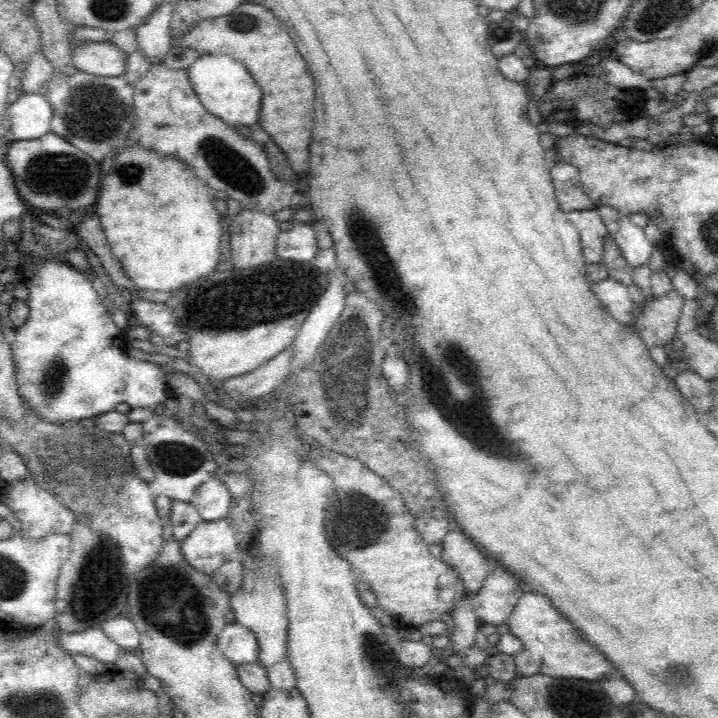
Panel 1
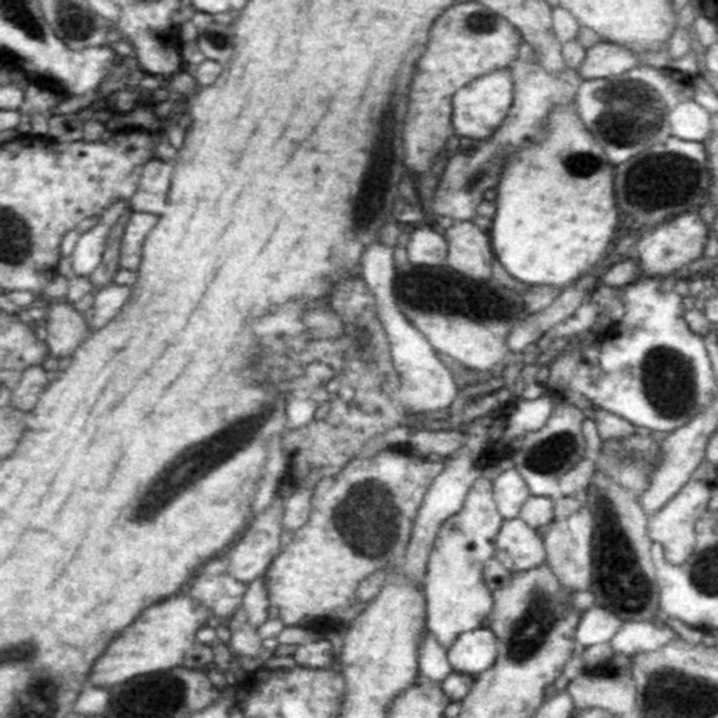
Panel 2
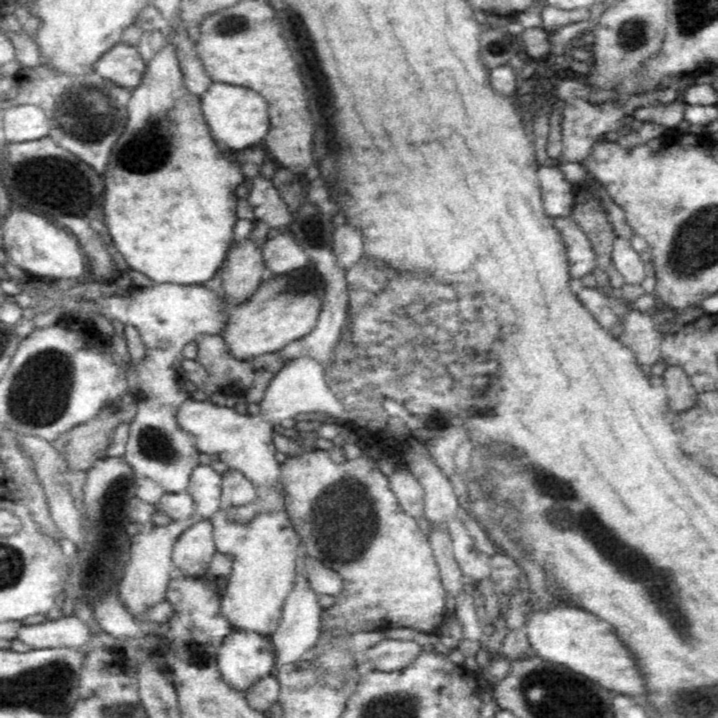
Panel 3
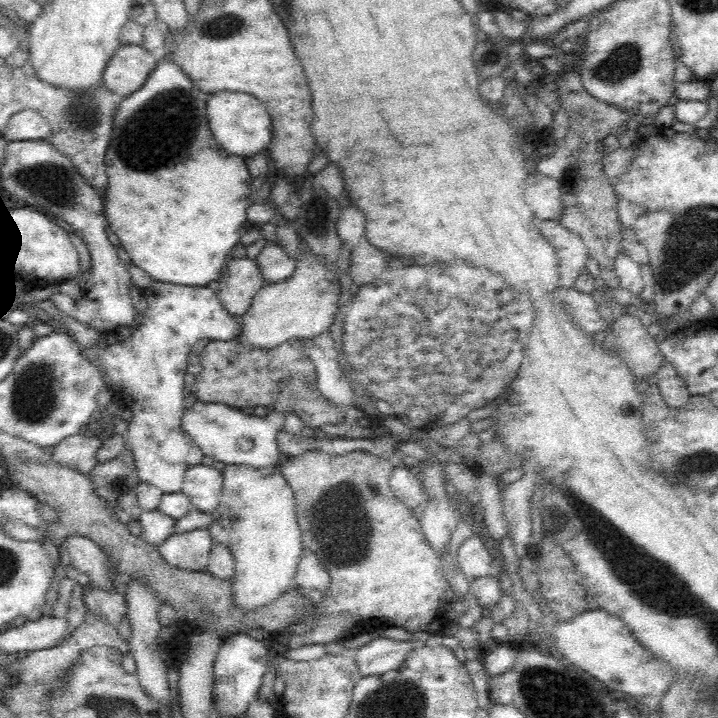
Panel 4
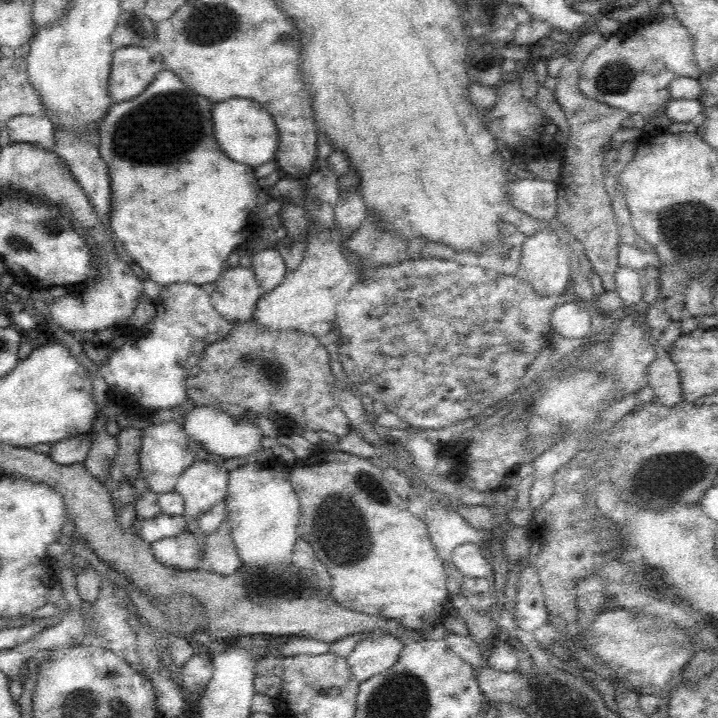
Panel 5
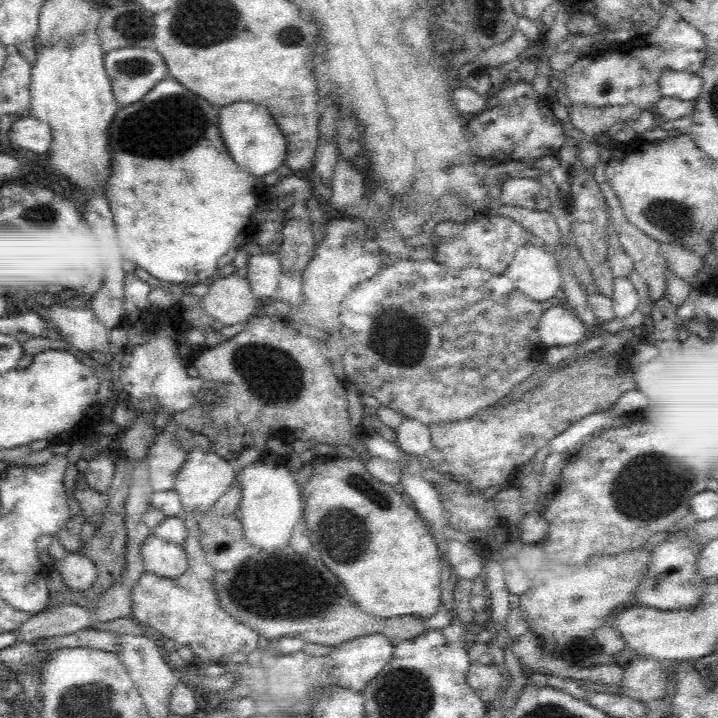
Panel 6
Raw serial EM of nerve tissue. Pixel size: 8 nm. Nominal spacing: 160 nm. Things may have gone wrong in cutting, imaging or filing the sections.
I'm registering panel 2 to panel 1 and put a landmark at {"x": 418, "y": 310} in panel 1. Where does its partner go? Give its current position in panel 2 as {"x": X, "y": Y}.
{"x": 299, "y": 310}

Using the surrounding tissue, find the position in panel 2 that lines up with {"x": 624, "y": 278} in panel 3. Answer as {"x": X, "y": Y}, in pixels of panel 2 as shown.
{"x": 93, "y": 278}

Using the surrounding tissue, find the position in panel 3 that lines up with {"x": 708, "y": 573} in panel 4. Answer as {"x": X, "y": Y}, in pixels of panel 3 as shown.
{"x": 708, "y": 573}

